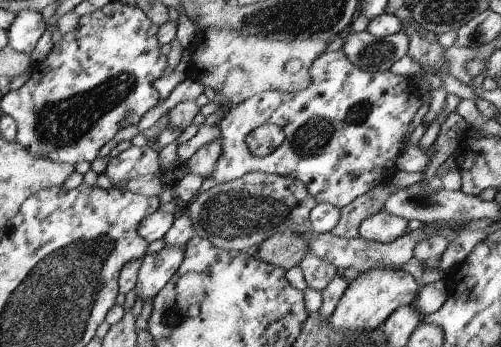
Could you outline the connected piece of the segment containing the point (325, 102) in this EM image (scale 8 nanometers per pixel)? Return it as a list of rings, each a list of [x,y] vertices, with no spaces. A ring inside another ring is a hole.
[[[341,49],[322,52],[312,61],[307,72],[310,75],[310,85],[306,89],[297,92],[268,90],[244,99],[222,116],[218,121],[220,157],[210,173],[212,181],[224,185],[254,171],[292,177],[301,181],[306,193],[317,204],[325,203],[342,209],[372,187],[392,179],[397,172],[396,158],[404,148],[404,135],[408,133],[409,124],[420,107],[419,90],[410,77],[393,74],[389,70],[369,72],[358,69],[344,57]],[[264,123],[278,125],[284,133],[284,141],[266,157],[254,157],[250,155],[244,139],[252,129]]]

